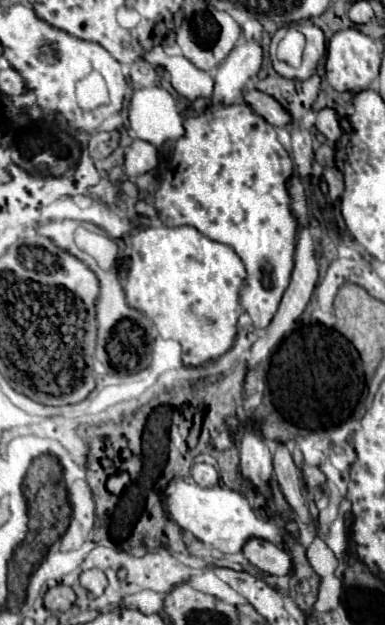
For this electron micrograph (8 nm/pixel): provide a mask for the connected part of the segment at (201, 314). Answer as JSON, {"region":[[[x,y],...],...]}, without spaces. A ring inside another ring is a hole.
{"region":[[[152,225],[132,237],[124,291],[128,305],[146,313],[164,339],[180,341],[186,365],[202,365],[226,353],[234,343],[244,277],[246,269],[228,245],[210,241],[188,225]]]}

